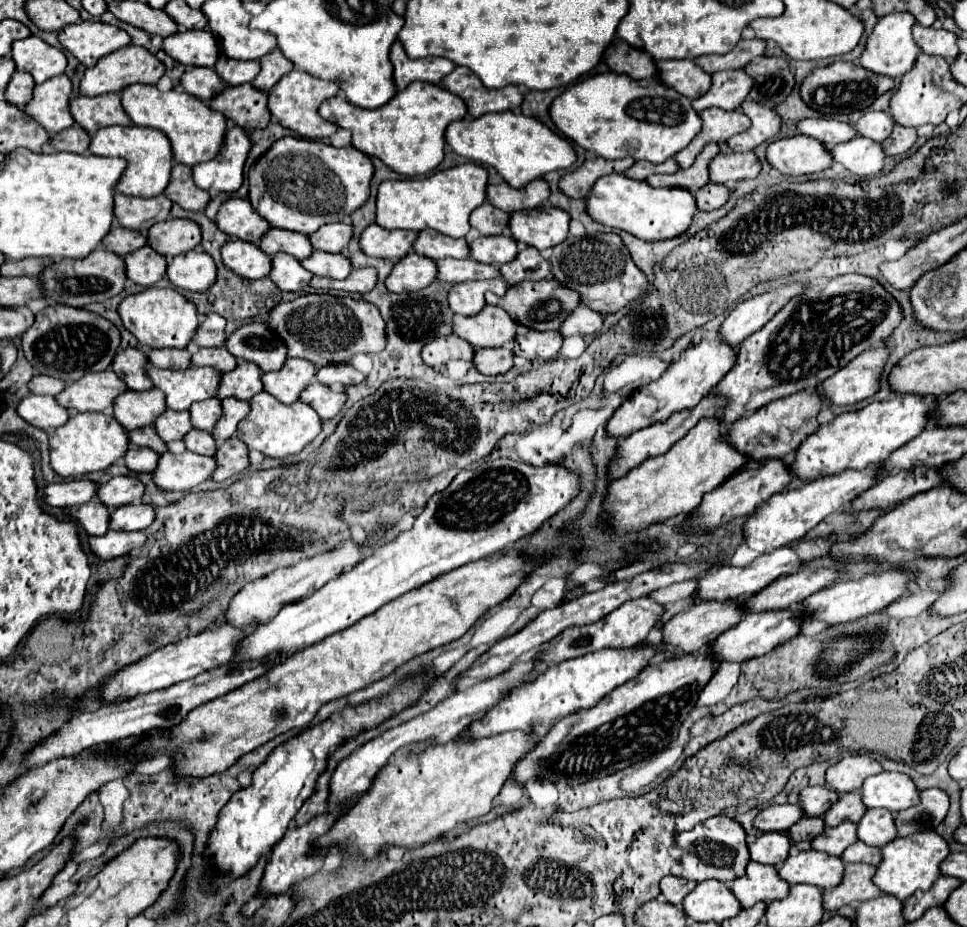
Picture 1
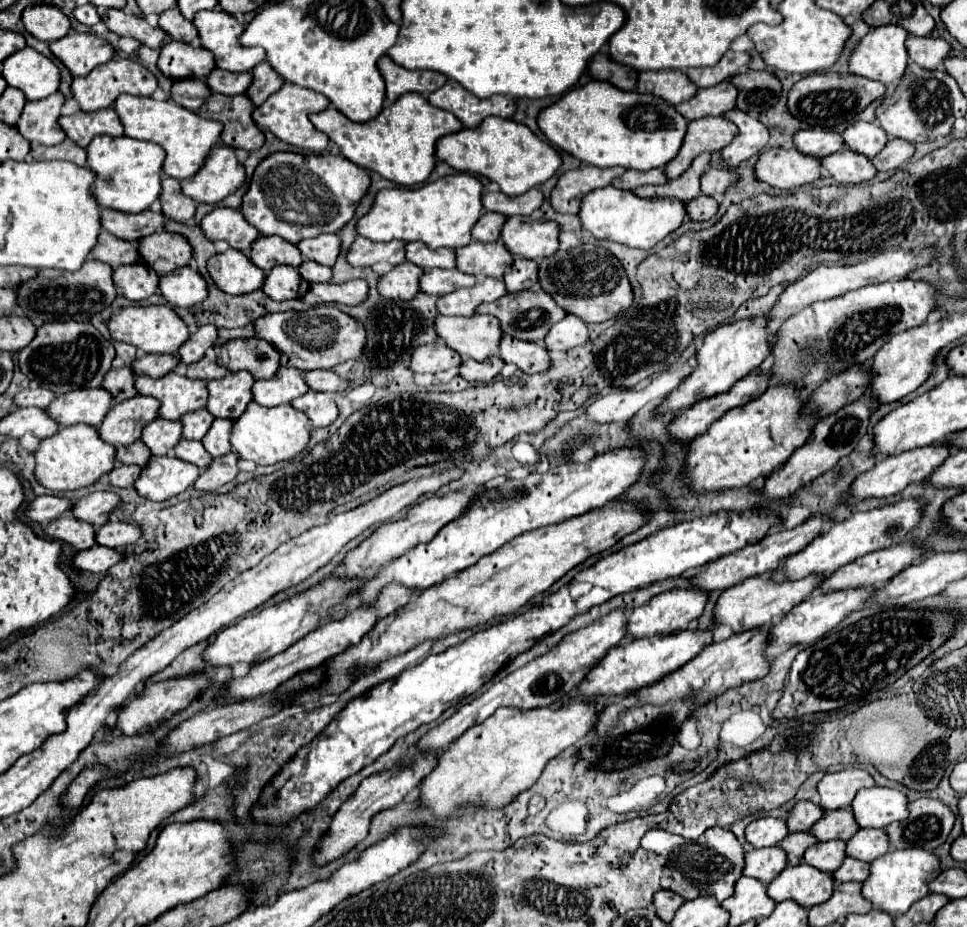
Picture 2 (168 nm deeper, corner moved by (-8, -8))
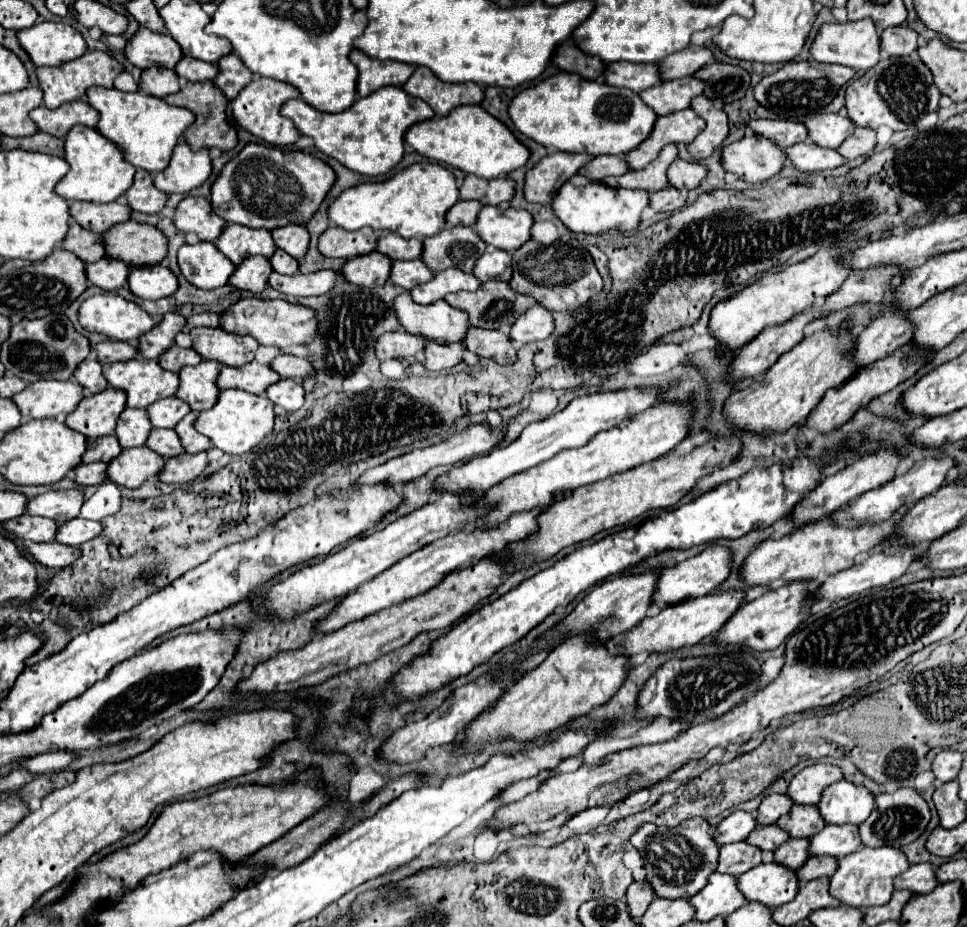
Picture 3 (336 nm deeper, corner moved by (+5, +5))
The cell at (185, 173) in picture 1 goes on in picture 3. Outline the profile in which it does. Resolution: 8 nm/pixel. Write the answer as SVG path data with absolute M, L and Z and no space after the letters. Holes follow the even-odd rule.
M143 170L135 172L135 182L127 190L125 198L133 210L139 210L145 214L157 214L167 202L167 194L159 192L159 188L155 188L153 184L153 176Z

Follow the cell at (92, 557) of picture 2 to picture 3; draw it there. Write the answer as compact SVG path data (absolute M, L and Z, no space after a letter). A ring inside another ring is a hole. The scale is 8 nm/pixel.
M47 542L47 544L29 544L27 546L29 554L41 562L47 568L67 568L69 564L73 564L77 560L77 556L81 556L79 548L71 548L71 546L63 546L59 542Z

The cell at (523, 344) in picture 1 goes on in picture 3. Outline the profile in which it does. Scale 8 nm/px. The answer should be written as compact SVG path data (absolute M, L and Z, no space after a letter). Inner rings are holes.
M471 328L465 336L465 348L479 354L481 358L493 358L499 364L517 362L517 350L511 344L511 338L499 330Z

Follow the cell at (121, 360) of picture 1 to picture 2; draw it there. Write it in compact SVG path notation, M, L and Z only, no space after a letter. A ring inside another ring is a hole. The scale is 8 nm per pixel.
M120 367L120 369L110 369L102 381L102 387L116 399L116 401L124 401L130 399L136 393L134 389L134 373L130 367Z

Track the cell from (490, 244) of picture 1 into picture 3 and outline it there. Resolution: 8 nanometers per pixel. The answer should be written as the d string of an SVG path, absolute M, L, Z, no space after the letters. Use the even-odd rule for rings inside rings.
M467 226L445 228L437 236L429 236L423 240L423 262L433 270L441 272L445 268L461 268L471 272L475 268L475 260L483 256L487 246L479 240L479 234Z

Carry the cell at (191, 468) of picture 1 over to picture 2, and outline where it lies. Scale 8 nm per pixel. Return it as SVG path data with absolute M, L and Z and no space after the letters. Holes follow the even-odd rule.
M152 457L136 479L134 489L144 499L166 501L186 491L198 475L200 469L196 465L188 465L176 457Z

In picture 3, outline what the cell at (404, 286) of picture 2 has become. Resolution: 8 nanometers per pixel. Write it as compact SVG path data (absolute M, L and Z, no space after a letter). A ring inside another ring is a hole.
M371 252L365 256L357 256L345 262L343 274L345 280L357 286L383 286L389 280L391 260L381 252Z

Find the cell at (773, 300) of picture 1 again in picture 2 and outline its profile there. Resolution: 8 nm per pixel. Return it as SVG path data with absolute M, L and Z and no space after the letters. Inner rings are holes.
M924 247L924 249L914 249L914 251L912 249L910 251L906 251L906 249L894 249L894 251L880 253L876 257L868 257L866 261L860 261L856 265L840 265L840 267L818 265L806 277L790 283L786 287L786 291L780 295L778 303L768 313L770 321L772 321L772 325L778 325L784 319L788 319L790 315L794 315L794 311L798 311L798 309L804 309L804 307L808 307L808 305L812 305L816 301L840 297L840 295L844 295L848 291L854 291L854 289L860 289L864 285L874 285L874 283L904 279L912 271L930 265L934 261L934 257L936 257L936 251L938 251L938 247Z

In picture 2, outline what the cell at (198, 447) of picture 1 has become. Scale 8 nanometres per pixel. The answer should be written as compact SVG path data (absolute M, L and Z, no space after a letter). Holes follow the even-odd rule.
M180 439L178 445L174 447L174 455L186 463L192 463L196 467L200 467L200 471L204 471L210 463L212 457L208 457L208 453L204 451L204 447L200 445L200 441L188 441L188 439Z

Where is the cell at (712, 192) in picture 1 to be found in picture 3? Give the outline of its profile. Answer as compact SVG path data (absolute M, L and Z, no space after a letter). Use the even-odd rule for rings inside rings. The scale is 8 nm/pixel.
M663 188L659 192L651 192L651 208L657 212L675 212L687 204L687 196L677 188Z

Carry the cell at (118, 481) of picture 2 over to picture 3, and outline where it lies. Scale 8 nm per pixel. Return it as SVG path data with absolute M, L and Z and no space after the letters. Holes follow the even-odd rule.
M93 462L93 464L79 464L75 468L77 484L87 486L87 484L101 484L107 478L107 462Z

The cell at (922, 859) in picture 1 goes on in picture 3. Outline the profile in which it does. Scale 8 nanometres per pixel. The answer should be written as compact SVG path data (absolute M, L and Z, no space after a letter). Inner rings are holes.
M879 846L879 848L859 848L857 852L843 856L839 860L837 872L831 876L831 888L829 892L841 900L843 904L857 906L857 908L871 908L871 906L883 906L887 900L891 900L891 894L895 890L893 880L895 876L903 874L903 870L909 868L909 860L899 848L891 846Z

